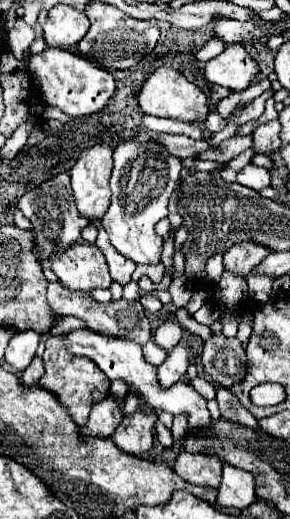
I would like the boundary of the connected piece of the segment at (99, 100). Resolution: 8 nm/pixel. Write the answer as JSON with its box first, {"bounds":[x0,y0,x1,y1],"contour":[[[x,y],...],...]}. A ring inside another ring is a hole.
{"bounds":[29,48,115,118],"contour":[[[45,48],[41,54],[31,56],[29,71],[32,78],[37,80],[36,86],[40,88],[38,90],[43,100],[49,106],[57,106],[59,110],[63,110],[73,118],[81,118],[103,110],[103,106],[115,92],[115,80],[107,70],[101,70],[93,66],[89,60],[63,48]]]}

